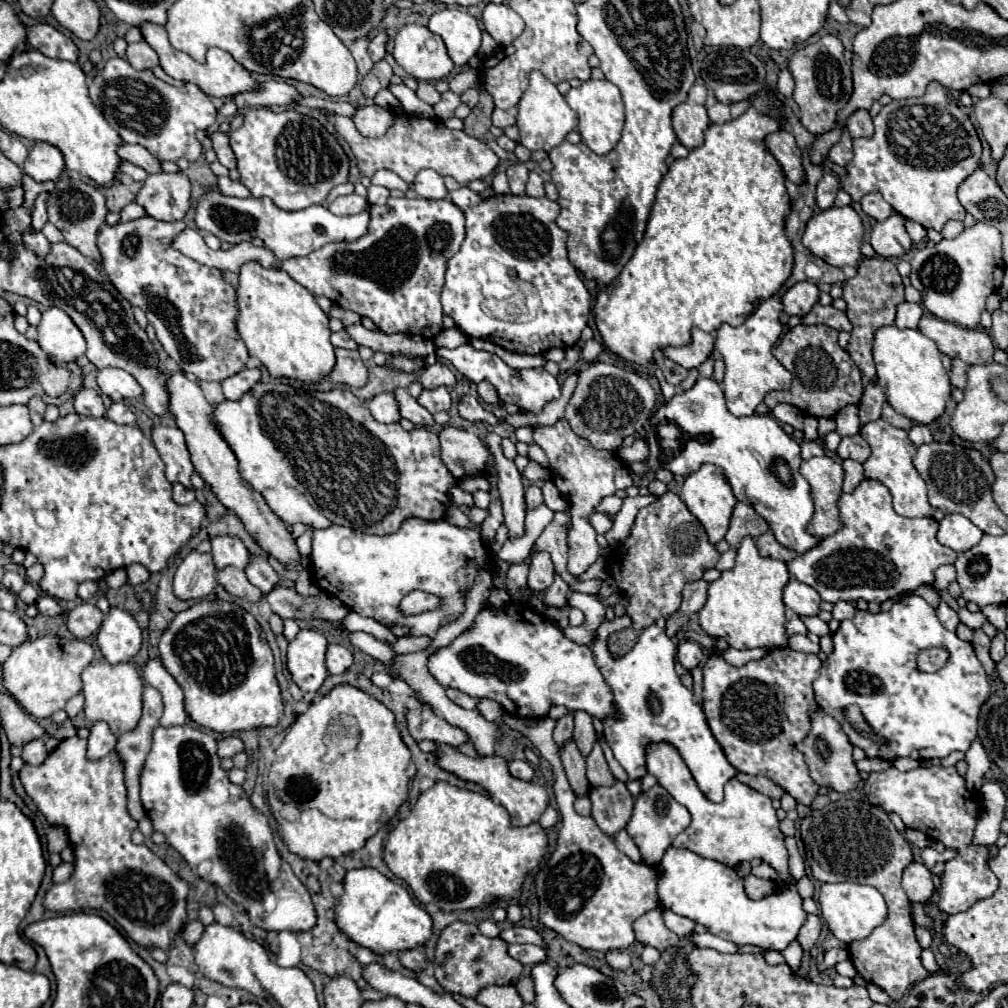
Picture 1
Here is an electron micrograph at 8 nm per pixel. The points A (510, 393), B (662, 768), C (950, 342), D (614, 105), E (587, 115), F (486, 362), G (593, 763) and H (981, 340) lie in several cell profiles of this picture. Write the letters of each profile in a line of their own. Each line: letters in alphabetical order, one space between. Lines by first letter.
A F
B
C H
D E
G

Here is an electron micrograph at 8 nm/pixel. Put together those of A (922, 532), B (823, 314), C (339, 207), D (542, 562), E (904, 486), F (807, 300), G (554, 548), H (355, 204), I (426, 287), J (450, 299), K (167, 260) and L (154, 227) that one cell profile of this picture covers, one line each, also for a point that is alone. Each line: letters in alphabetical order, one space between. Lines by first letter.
A
B
C H
D
E
F
G
I
J
K L

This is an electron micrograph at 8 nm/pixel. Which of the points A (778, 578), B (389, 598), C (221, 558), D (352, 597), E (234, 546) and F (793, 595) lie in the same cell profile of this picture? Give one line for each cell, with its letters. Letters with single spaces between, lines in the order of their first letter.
A
B D
C E
F

